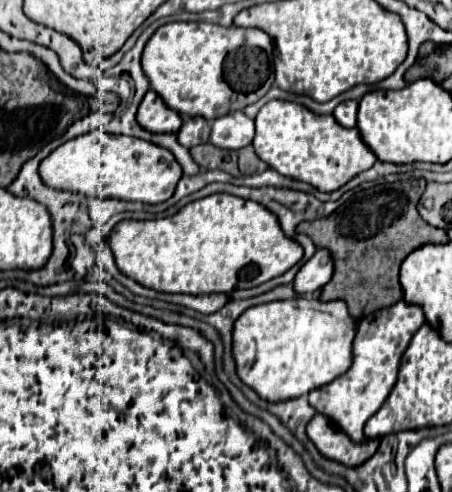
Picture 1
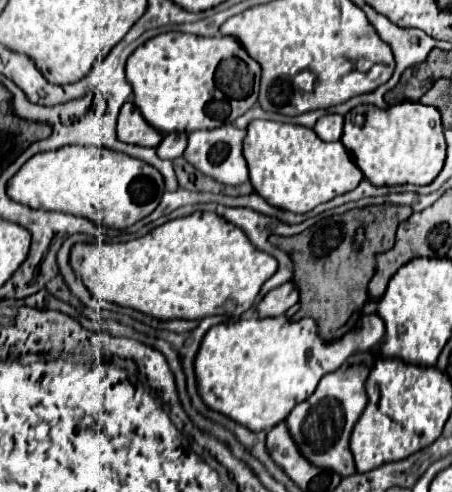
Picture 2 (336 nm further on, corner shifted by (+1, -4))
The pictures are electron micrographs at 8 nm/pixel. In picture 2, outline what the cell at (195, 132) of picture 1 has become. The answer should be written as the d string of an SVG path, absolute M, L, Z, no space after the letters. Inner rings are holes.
M171 132L165 134L161 144L157 146L157 156L163 160L175 160L179 156L183 156L185 152L185 140L187 140L187 132Z

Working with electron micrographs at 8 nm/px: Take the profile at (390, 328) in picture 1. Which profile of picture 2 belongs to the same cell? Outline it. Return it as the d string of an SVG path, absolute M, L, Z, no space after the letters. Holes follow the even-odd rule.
M379 346L369 350L369 353L363 356L363 360L351 357L350 362L346 361L339 370L323 376L317 390L311 394L311 398L297 404L293 412L287 416L285 422L295 442L299 444L301 454L305 454L305 458L311 464L335 470L341 476L349 476L357 470L353 454L349 450L349 436L351 436L355 422L359 420L359 416L363 414L367 406L365 380L369 378L373 356L377 356L377 352L379 352Z

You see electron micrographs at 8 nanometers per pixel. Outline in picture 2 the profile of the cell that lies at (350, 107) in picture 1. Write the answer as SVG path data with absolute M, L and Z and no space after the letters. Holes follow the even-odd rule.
M325 114L317 120L315 132L325 142L337 142L343 134L343 116L341 114Z

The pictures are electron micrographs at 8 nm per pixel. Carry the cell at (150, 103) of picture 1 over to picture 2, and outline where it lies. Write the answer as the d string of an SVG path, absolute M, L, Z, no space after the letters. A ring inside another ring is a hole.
M125 102L117 122L117 138L127 144L155 148L163 140L163 134L143 120L139 108L133 102Z

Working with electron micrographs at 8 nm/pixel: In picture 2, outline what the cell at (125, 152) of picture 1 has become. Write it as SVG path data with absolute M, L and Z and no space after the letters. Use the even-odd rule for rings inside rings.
M63 146L29 158L9 180L7 194L39 210L67 212L107 228L129 228L149 216L165 192L163 176L151 164L99 146Z

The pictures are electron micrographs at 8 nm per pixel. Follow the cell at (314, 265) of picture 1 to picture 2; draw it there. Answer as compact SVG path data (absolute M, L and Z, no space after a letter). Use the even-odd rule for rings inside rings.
M285 282L281 288L271 290L265 296L265 300L261 300L261 304L257 306L257 312L263 318L267 318L267 316L281 316L297 302L299 302L299 292L297 292L295 284L293 282Z

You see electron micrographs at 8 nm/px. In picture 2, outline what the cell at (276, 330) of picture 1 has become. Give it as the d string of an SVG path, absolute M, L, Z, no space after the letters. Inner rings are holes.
M255 316L249 320L223 322L223 324L213 326L205 334L201 348L197 352L195 374L197 374L199 394L209 408L221 414L227 414L229 418L247 426L249 430L253 432L267 430L283 422L299 402L309 398L325 374L337 370L351 354L365 352L365 350L369 350L369 346L351 340L351 334L345 334L343 338L331 340L331 342L321 340L317 322L313 318L291 322L287 316L275 316L275 318Z

